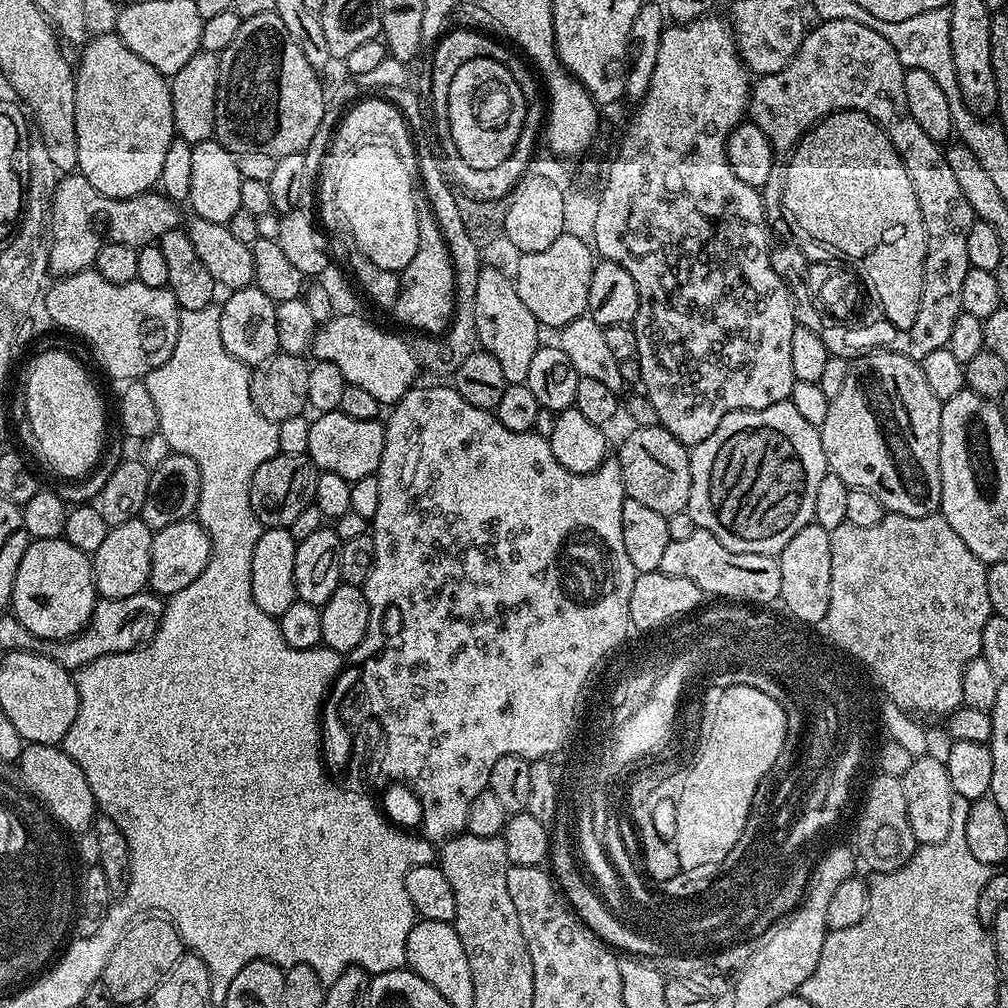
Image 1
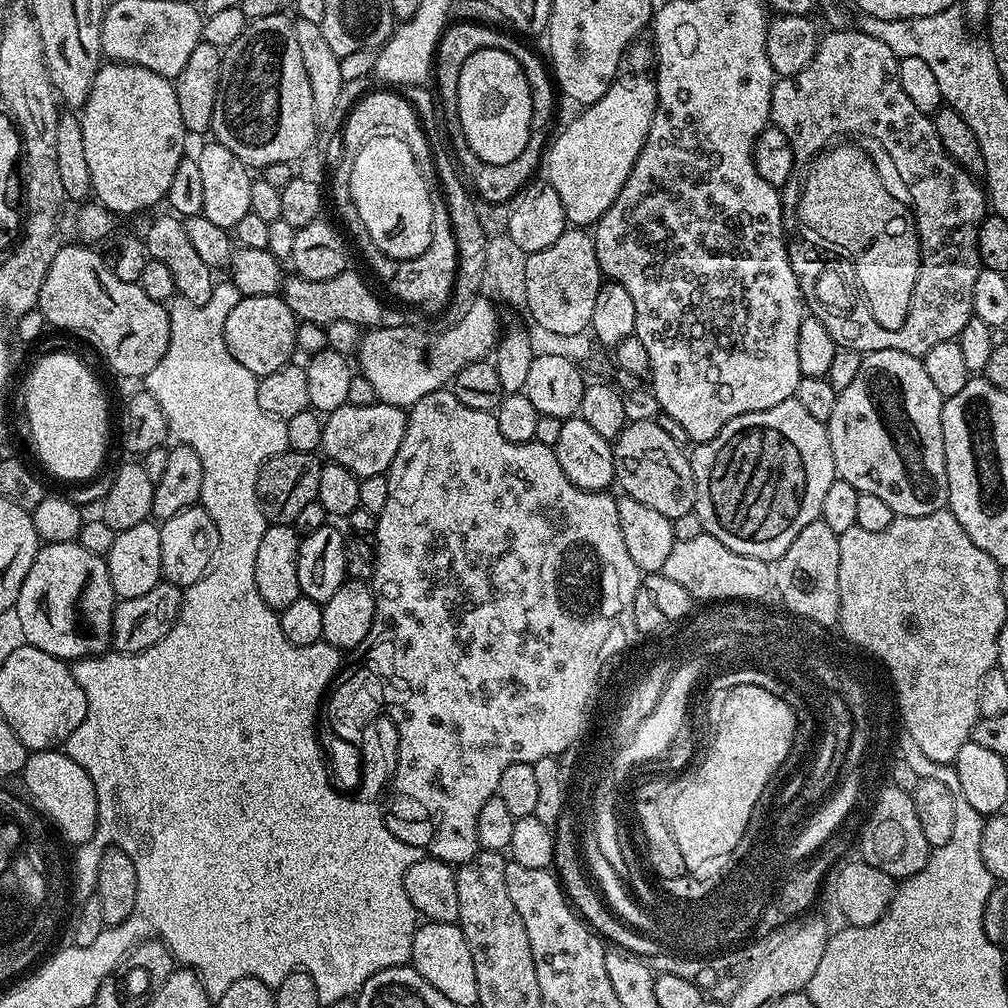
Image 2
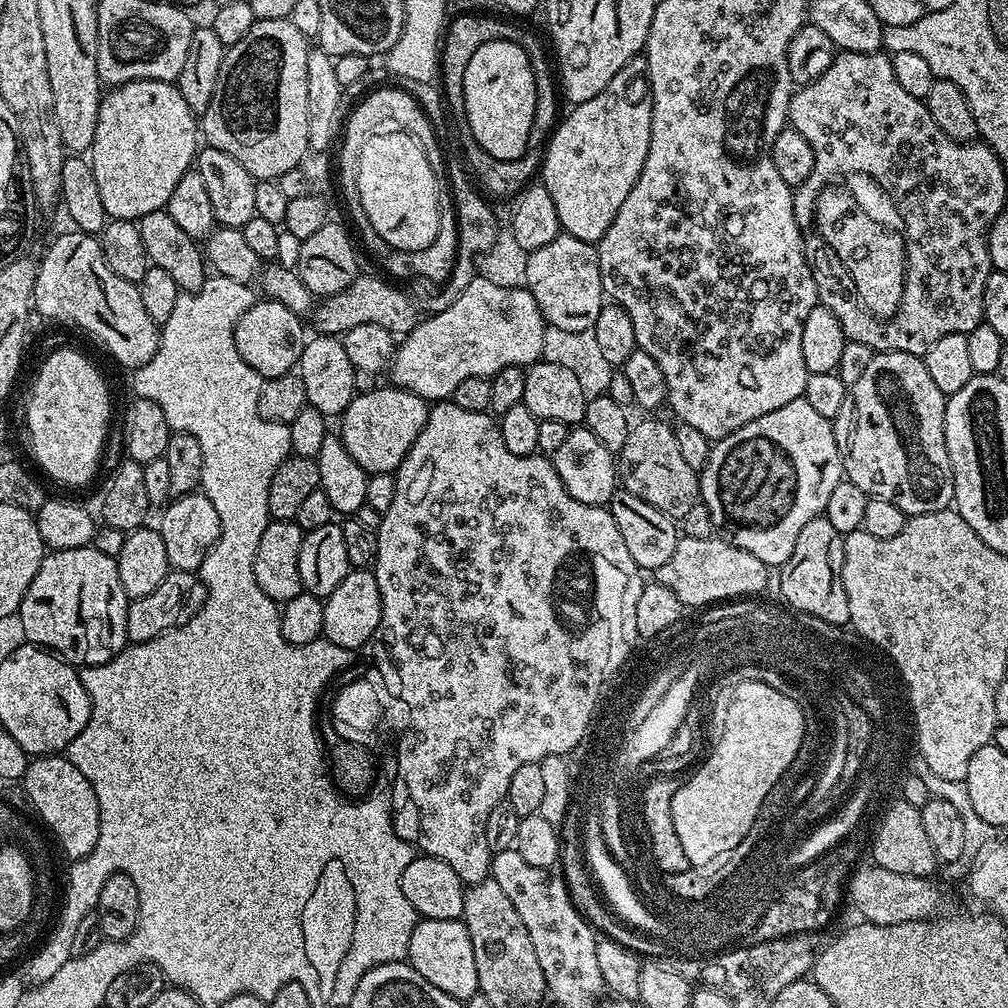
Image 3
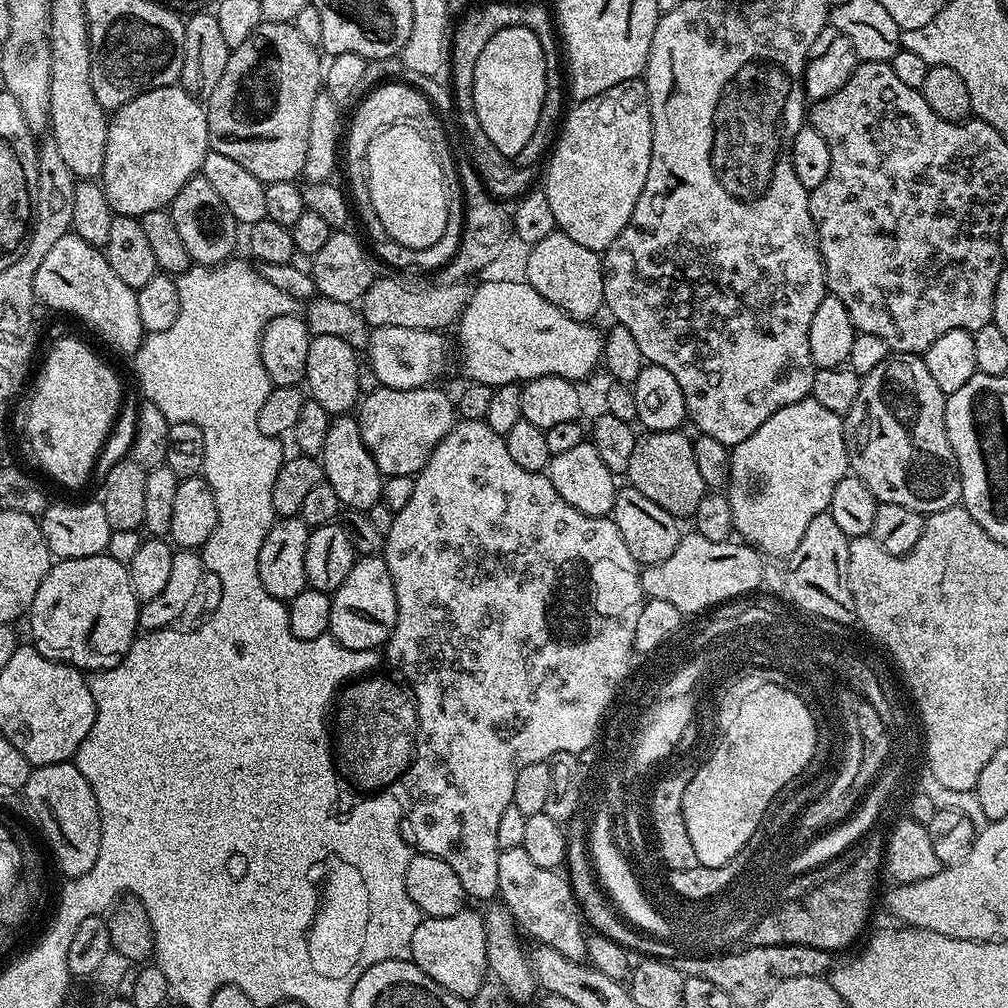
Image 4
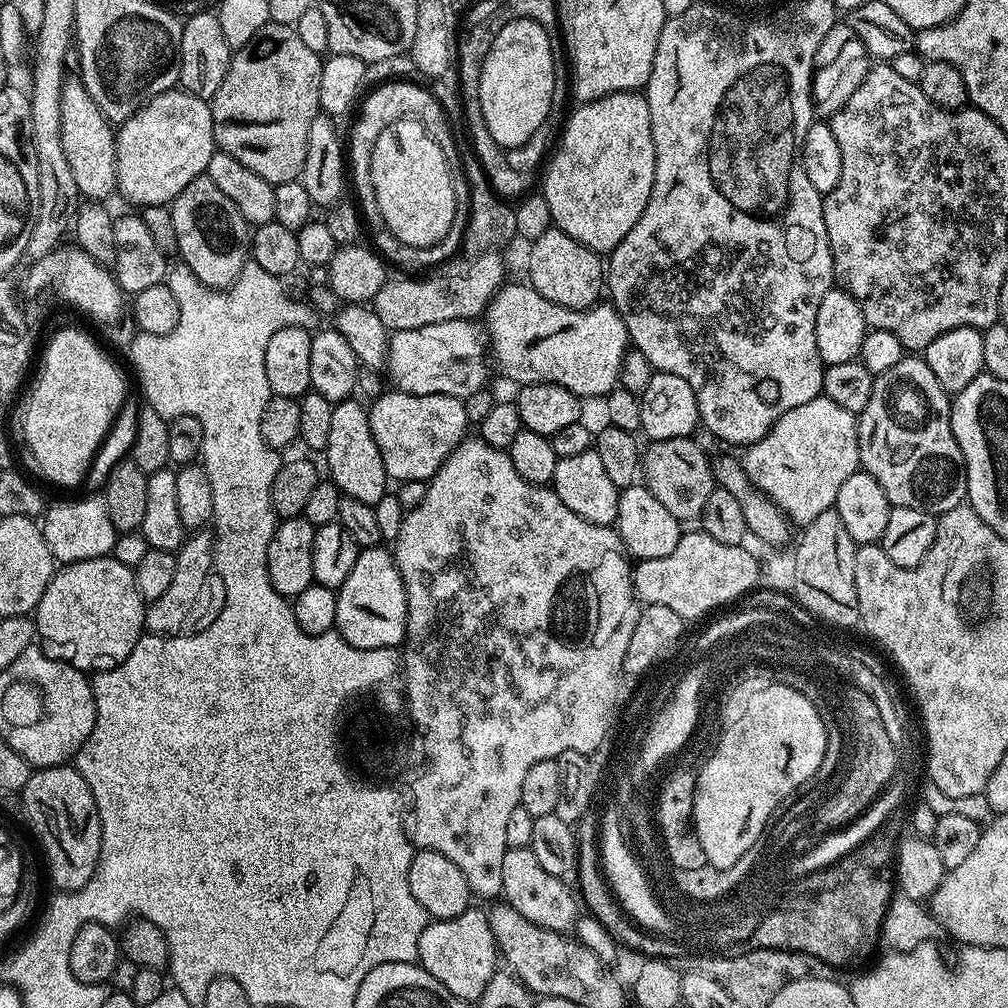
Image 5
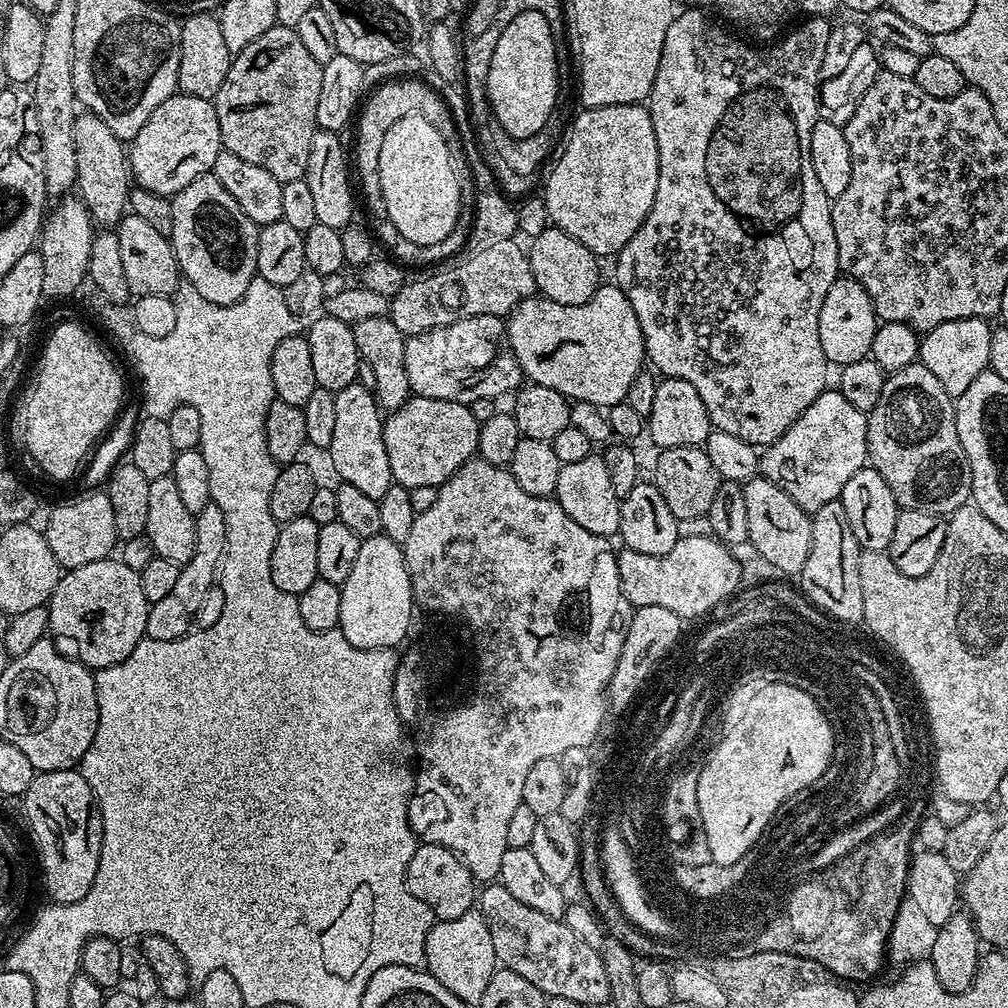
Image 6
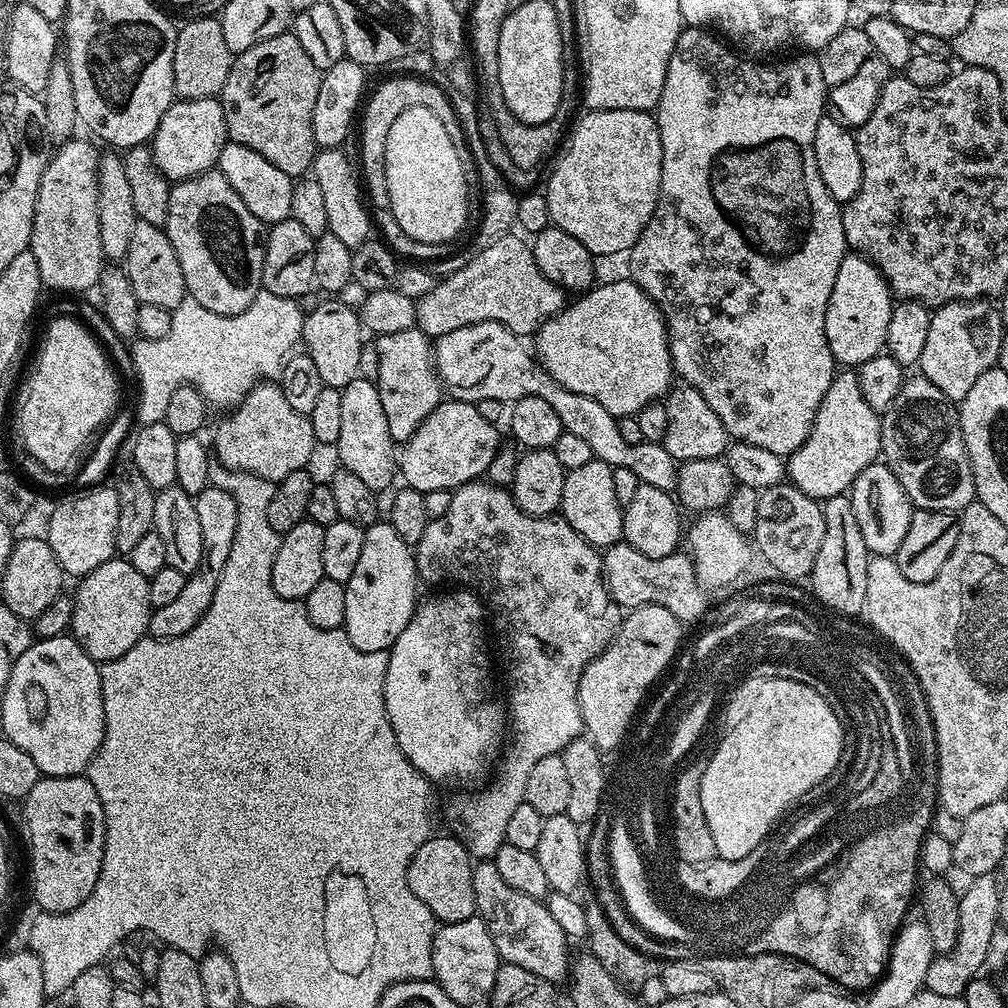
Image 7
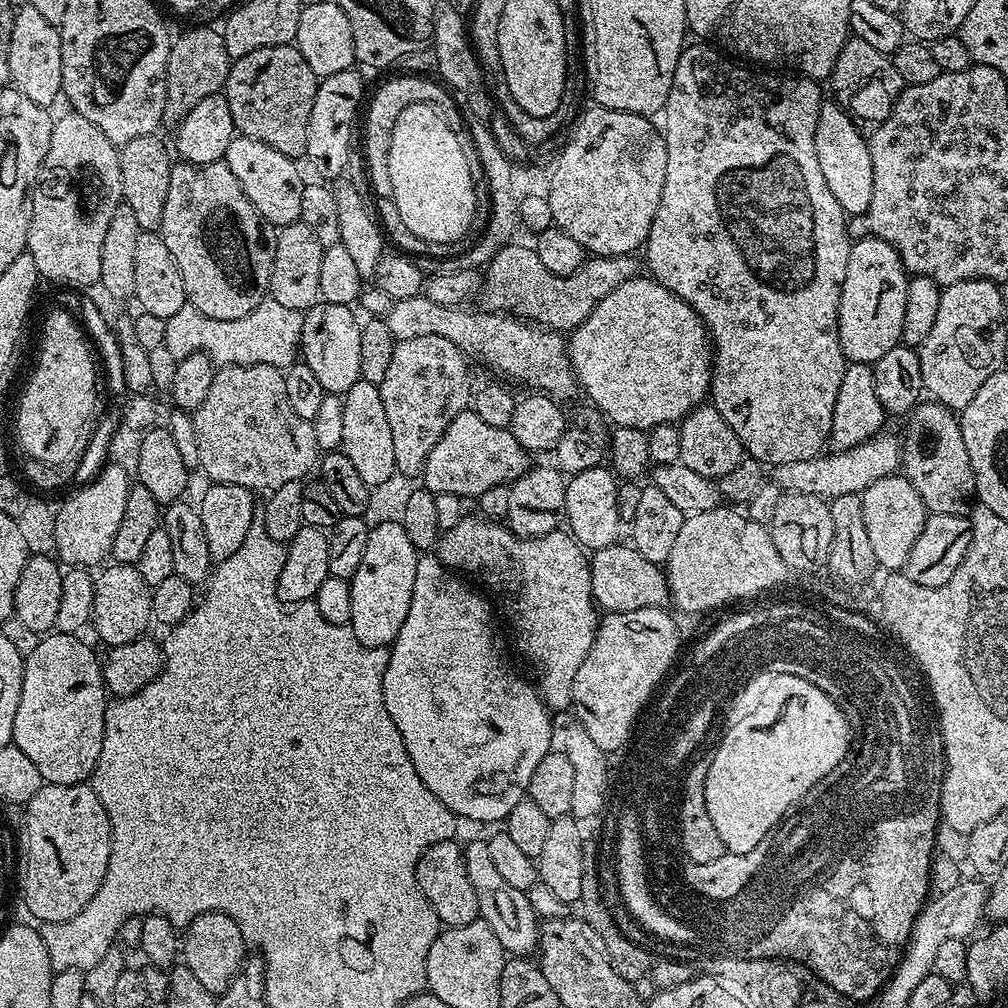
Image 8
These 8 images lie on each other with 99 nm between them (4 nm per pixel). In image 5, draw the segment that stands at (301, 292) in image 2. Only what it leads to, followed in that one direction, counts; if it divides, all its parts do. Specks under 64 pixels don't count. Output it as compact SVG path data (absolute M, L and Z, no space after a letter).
M487 252L471 257L467 263L461 272L448 272L429 280L388 279L382 290L378 290L374 307L389 333L416 330L430 323L450 322L452 319L476 320L483 317L497 292L506 284L505 257L500 252Z

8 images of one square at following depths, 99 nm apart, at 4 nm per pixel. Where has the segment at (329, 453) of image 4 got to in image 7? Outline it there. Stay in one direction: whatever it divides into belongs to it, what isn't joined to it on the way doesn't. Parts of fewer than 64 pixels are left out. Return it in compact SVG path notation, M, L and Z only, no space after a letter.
M357 378L342 390L342 427L334 452L340 455L339 467L350 470L350 474L366 482L377 494L397 483L398 448L390 434L390 426L386 426L386 410L382 410L382 398L378 398L373 381Z

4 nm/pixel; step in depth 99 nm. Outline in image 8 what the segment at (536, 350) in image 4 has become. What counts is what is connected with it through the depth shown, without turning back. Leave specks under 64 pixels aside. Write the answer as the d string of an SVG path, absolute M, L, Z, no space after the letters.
M644 274L622 282L594 310L582 326L567 337L568 357L577 385L612 419L615 426L650 429L659 424L676 424L693 408L705 403L712 383L713 349L706 343L700 316L666 286Z

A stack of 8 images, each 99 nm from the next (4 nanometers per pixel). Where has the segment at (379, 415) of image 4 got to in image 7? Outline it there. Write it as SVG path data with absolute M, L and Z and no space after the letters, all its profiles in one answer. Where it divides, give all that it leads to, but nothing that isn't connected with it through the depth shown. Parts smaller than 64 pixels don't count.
M451 398L441 399L440 405L432 411L414 430L409 440L403 441L398 452L398 472L407 487L426 493L430 490L455 490L472 480L479 480L485 475L490 462L502 447L501 429L495 424L486 422L482 414L478 414L475 403L468 403Z

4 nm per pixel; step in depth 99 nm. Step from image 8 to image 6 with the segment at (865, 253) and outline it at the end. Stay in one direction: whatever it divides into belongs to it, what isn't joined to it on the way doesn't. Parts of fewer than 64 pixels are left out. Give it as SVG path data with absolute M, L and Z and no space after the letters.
M848 276L837 278L830 286L830 294L826 294L826 302L822 302L822 314L818 314L818 338L829 365L843 366L869 359L877 323L870 294L864 287Z

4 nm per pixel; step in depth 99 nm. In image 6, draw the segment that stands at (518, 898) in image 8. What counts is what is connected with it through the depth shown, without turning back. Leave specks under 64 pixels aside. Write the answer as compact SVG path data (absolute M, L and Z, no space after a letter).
M498 882L485 883L479 889L478 911L486 922L486 930L490 930L497 961L514 970L514 974L522 974L522 978L538 986L545 997L570 998L587 1006L607 1005L611 1001L610 979L606 976L601 953L586 946L563 920L555 920L518 902L518 898L512 897L510 890Z

